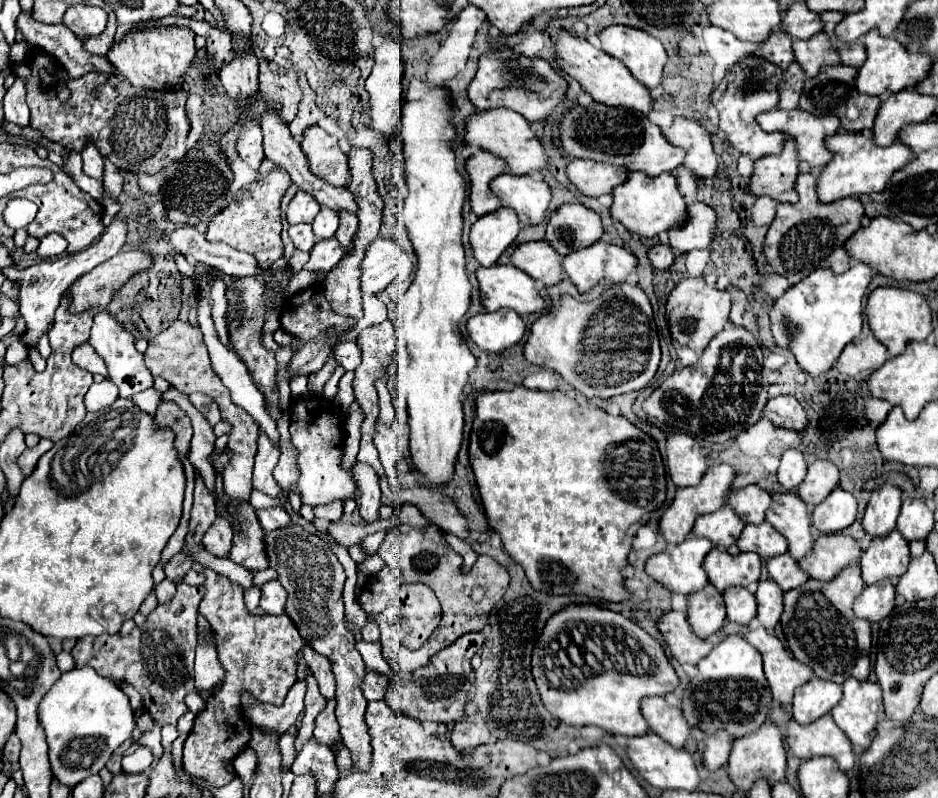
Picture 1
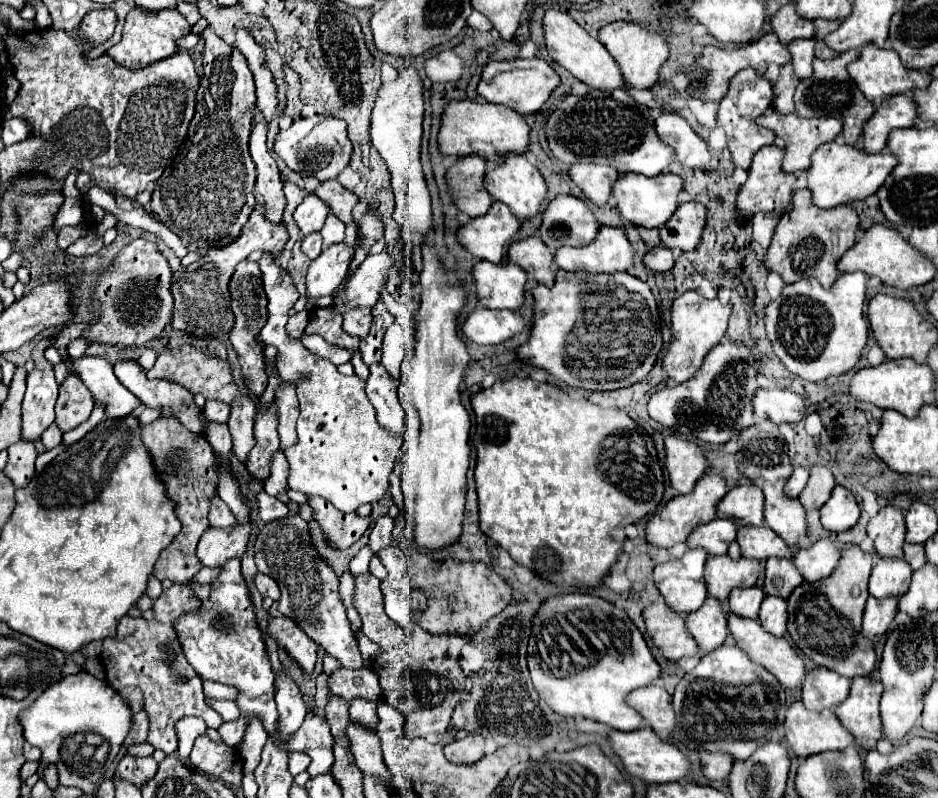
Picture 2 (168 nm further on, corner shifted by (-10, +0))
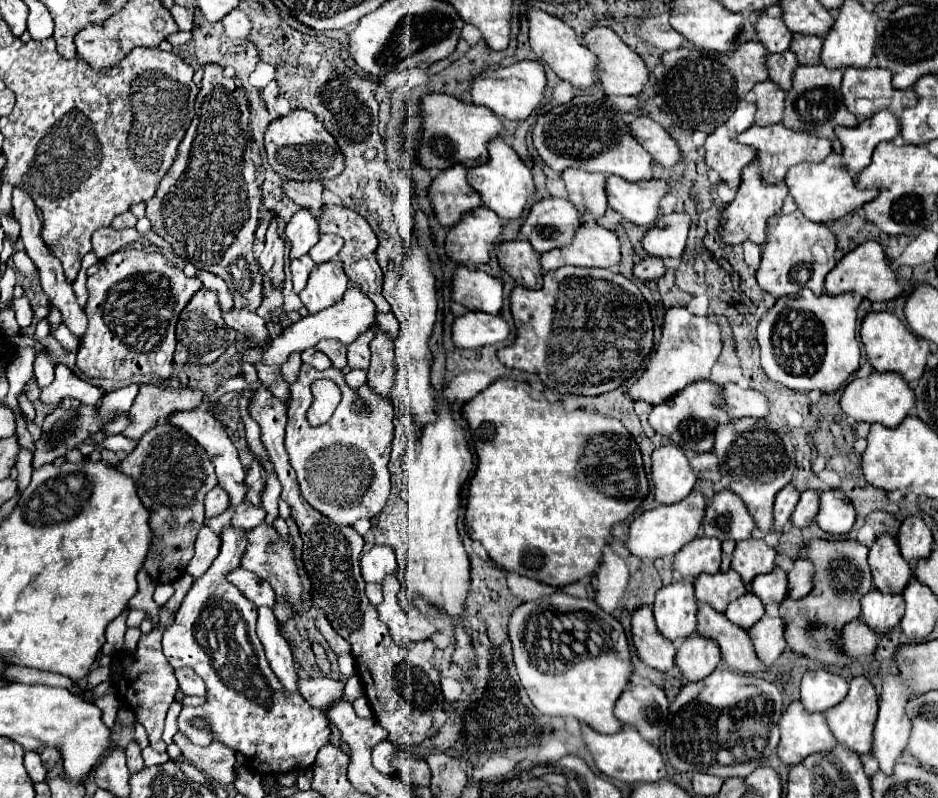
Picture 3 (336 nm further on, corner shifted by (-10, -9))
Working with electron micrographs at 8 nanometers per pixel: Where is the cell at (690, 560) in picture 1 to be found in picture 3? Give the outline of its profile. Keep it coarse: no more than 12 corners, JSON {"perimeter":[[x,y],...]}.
{"perimeter":[[693,581],[659,589],[653,617],[665,639],[693,635]]}

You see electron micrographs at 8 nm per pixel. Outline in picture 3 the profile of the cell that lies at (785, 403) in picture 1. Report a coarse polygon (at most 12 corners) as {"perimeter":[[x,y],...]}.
{"perimeter":[[735,383],[721,385],[729,417],[767,417],[767,397]]}

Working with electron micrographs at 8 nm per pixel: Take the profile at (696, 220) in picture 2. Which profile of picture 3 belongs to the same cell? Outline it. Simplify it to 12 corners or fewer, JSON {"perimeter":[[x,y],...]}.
{"perimeter":[[665,215],[641,239],[653,257],[681,257],[691,219]]}

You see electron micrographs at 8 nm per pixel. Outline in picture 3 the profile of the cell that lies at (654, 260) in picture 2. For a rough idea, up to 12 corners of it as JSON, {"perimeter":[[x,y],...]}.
{"perimeter":[[645,257],[633,267],[641,281],[657,281],[665,267],[659,257]]}

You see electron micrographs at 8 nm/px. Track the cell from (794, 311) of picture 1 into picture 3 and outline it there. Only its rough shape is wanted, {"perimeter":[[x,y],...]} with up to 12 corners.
{"perimeter":[[853,295],[781,297],[757,327],[761,367],[837,391],[859,367]]}

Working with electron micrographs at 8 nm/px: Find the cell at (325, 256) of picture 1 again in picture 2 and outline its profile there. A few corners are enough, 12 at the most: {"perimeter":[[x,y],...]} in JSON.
{"perimeter":[[325,248],[309,266],[307,294],[331,296],[347,274],[353,248]]}

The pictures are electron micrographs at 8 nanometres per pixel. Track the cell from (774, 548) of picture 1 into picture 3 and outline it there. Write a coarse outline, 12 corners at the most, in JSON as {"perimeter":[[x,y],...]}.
{"perimeter":[[765,539],[739,541],[731,569],[749,585],[769,573],[777,551]]}

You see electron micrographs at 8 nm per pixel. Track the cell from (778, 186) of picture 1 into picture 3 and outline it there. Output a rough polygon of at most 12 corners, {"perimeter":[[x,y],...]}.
{"perimeter":[[759,167],[741,171],[741,187],[721,215],[721,241],[765,241],[767,219],[789,189],[763,183]]}

